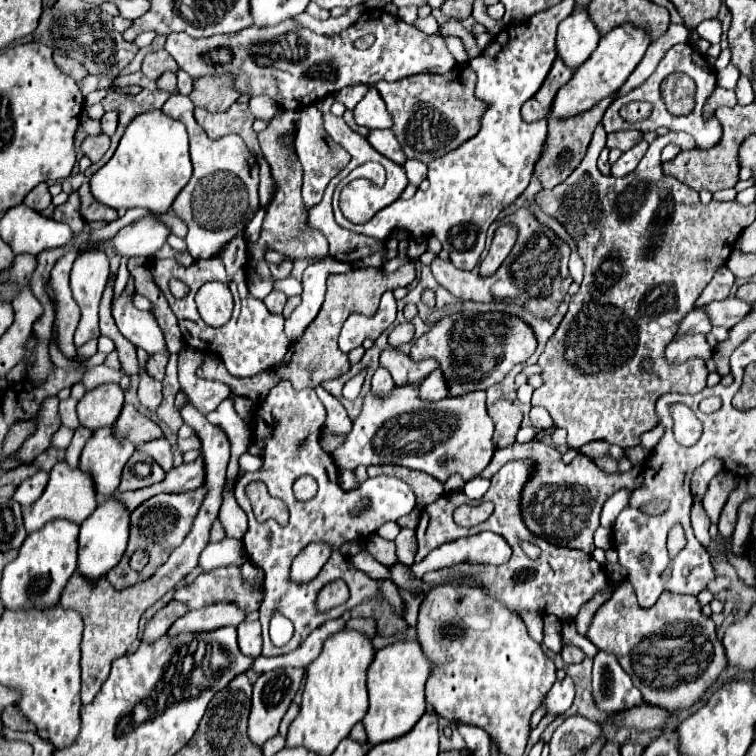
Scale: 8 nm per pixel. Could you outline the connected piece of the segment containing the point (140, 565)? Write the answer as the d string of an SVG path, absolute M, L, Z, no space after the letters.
M135 550L130 558L129 565L135 571L141 571L148 562L148 554L146 550Z

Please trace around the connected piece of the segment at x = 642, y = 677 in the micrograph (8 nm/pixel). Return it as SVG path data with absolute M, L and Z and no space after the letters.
M623 580L613 596L595 612L587 638L599 650L617 656L623 670L641 690L645 702L671 712L693 706L727 668L725 650L715 634L715 624L701 614L695 596L665 590L655 606L641 610L633 586L627 580Z

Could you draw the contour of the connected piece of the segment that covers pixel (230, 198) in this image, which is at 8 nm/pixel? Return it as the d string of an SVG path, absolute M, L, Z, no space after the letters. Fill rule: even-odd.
M171 94L161 110L171 118L179 118L187 126L193 162L193 176L179 192L171 208L189 228L189 254L195 260L215 258L215 254L219 254L219 250L223 250L223 246L227 246L227 242L235 238L235 234L241 234L245 230L245 222L253 218L259 210L259 196L255 196L255 186L259 184L259 164L239 136L229 134L211 140L207 132L199 126L199 122L195 122L195 106L189 96Z

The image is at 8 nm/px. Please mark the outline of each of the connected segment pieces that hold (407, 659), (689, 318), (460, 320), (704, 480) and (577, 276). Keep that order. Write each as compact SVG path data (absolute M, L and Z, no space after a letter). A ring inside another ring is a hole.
M397 642L375 652L367 670L369 712L363 718L367 740L371 746L395 740L407 734L425 712L425 680L429 676L429 660L419 642Z
M693 308L693 310L681 320L675 338L683 336L683 334L707 334L709 330L711 330L711 324L709 324L707 316L705 316L701 310Z
M457 312L441 318L427 334L415 340L409 356L411 360L435 358L439 362L439 370L443 370L447 394L463 396L475 390L487 390L489 386L501 382L515 364L525 362L535 352L535 346L537 340L531 328L515 316L499 312Z
M713 458L695 470L691 481L691 491L696 499L703 499L710 480L722 469L722 462Z
M575 250L571 252L571 260L569 260L569 272L571 272L573 280L581 284L581 280L583 280L583 262L581 262L581 258L579 258L579 254L577 254Z

